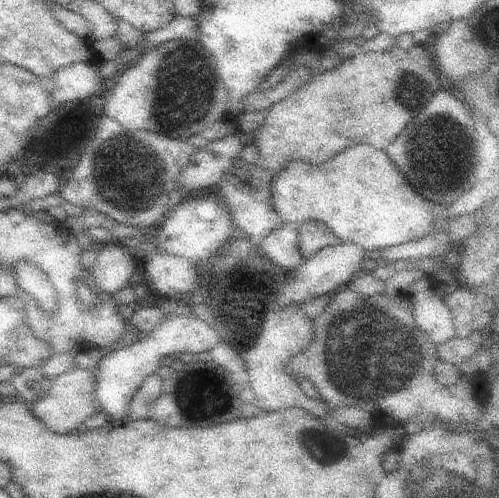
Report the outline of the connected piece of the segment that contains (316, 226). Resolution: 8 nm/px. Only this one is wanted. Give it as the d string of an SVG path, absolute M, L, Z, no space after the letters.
M319 220L305 222L298 228L301 251L306 259L316 256L316 253L320 252L322 248L341 242L328 225Z

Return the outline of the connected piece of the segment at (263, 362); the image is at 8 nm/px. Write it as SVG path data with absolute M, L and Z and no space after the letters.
M289 304L285 307L268 308L268 316L264 316L264 328L260 328L260 340L252 344L252 352L244 352L244 364L249 374L251 384L248 397L251 398L263 411L277 411L286 407L302 407L314 416L321 419L329 414L331 408L324 404L322 399L308 397L300 386L298 379L293 376L288 366L295 356L302 356L302 353L312 344L315 337L314 321L304 312L299 304Z

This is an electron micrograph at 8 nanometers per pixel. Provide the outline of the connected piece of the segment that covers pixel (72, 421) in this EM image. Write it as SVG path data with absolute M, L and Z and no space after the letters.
M94 368L79 369L61 373L45 387L44 395L32 404L33 413L48 428L60 434L75 433L86 420L94 418L101 411L96 396L97 372Z

